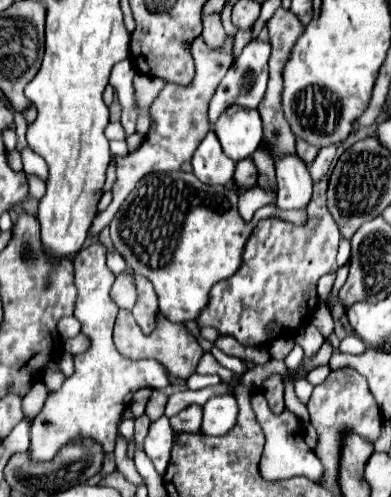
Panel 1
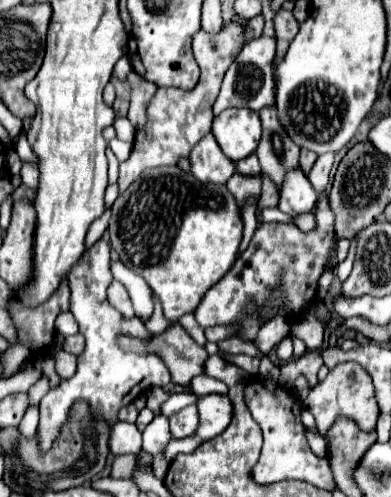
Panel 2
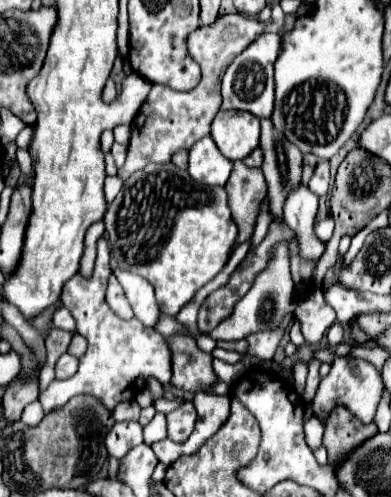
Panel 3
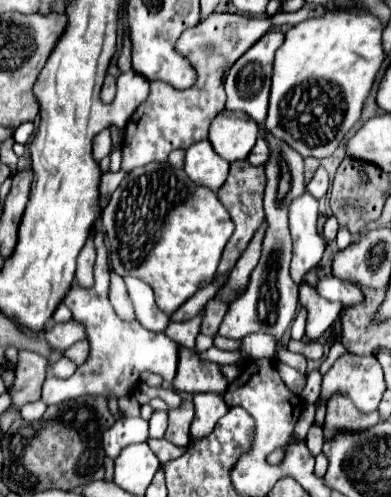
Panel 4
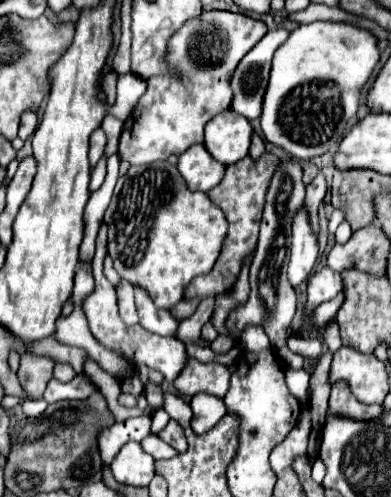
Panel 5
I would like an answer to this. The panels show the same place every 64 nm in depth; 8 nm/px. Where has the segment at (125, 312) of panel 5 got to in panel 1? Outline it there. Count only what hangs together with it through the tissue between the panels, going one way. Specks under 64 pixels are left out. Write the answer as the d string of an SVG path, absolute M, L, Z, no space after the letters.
M116 276L116 282L112 284L112 290L110 290L110 296L112 300L116 302L118 308L124 308L124 310L132 310L134 308L134 302L136 302L136 290L134 290L134 282L130 276Z

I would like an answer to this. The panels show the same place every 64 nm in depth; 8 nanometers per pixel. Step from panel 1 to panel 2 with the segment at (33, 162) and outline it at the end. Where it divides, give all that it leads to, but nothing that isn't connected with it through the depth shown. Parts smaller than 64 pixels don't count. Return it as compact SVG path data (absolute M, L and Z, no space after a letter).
M22 132L20 134L20 138L16 140L16 152L18 152L18 156L22 158L22 160L28 160L28 162L34 162L34 164L38 164L38 160L36 160L36 156L32 154L32 148L30 148L30 144L28 144L28 140L26 140L26 132Z

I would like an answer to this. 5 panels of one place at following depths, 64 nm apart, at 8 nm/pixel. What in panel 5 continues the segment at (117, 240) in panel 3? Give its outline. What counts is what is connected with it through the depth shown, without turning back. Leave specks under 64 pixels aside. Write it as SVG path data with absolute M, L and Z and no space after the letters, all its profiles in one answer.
M166 160L130 166L130 170L118 178L114 196L104 214L104 222L108 226L108 254L112 256L118 274L130 284L142 286L152 302L164 310L170 310L184 298L184 288L196 276L212 270L228 230L228 222L220 208L214 206L204 192L188 190L176 166Z

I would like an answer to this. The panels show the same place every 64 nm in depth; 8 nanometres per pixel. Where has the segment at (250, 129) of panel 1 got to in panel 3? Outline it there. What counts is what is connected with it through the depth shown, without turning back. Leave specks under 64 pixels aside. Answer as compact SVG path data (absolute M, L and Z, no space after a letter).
M220 110L212 122L212 140L228 160L244 160L260 142L260 120L250 112Z

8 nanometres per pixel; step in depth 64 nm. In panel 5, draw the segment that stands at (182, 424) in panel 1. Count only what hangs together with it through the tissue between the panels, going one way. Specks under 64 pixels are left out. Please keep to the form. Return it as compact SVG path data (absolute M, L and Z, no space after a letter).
M170 420L168 426L158 434L158 438L162 438L166 444L170 444L180 454L186 452L186 448L188 448L186 438L184 438L184 430L182 430L182 426L176 420Z

